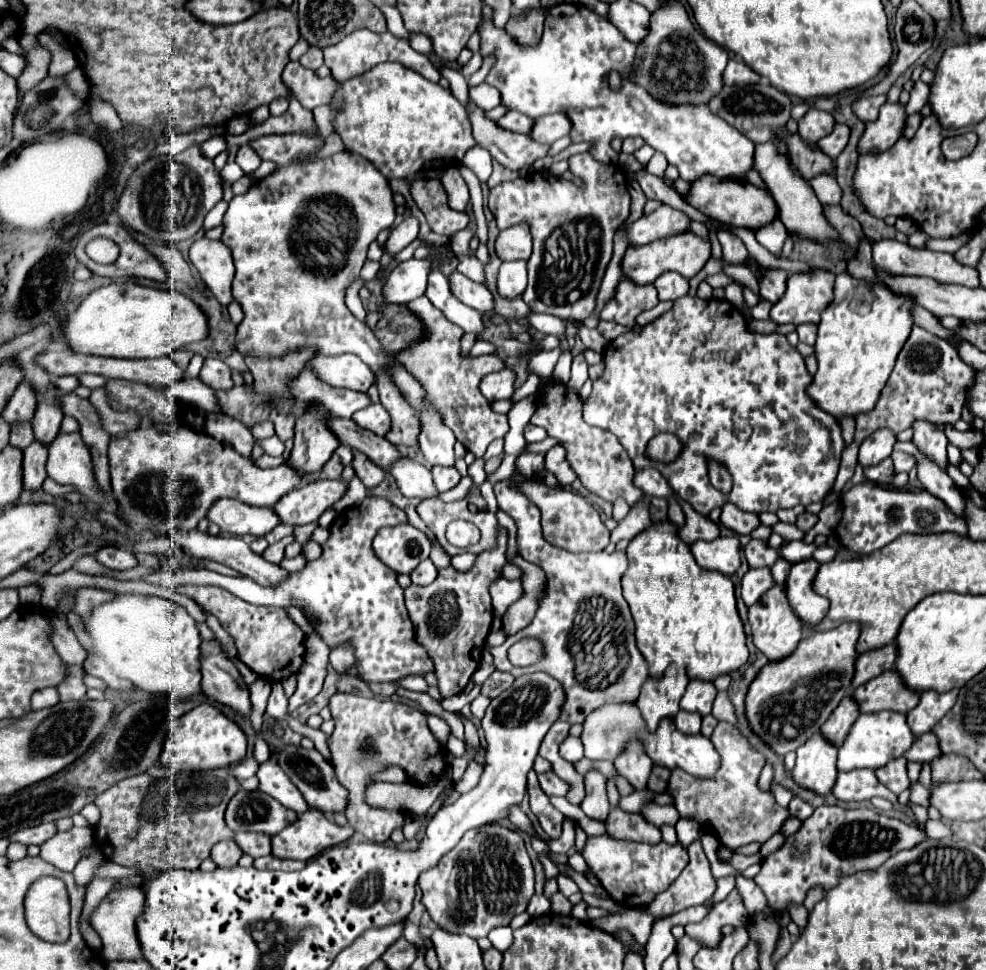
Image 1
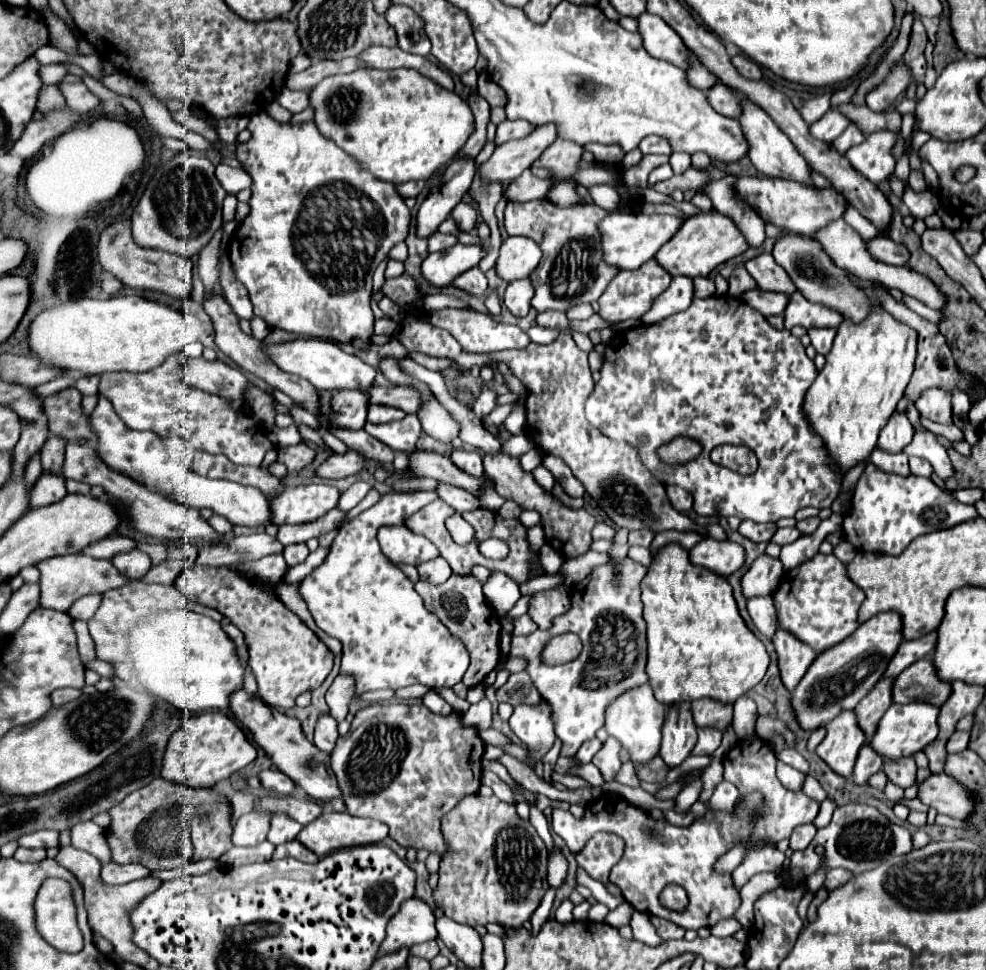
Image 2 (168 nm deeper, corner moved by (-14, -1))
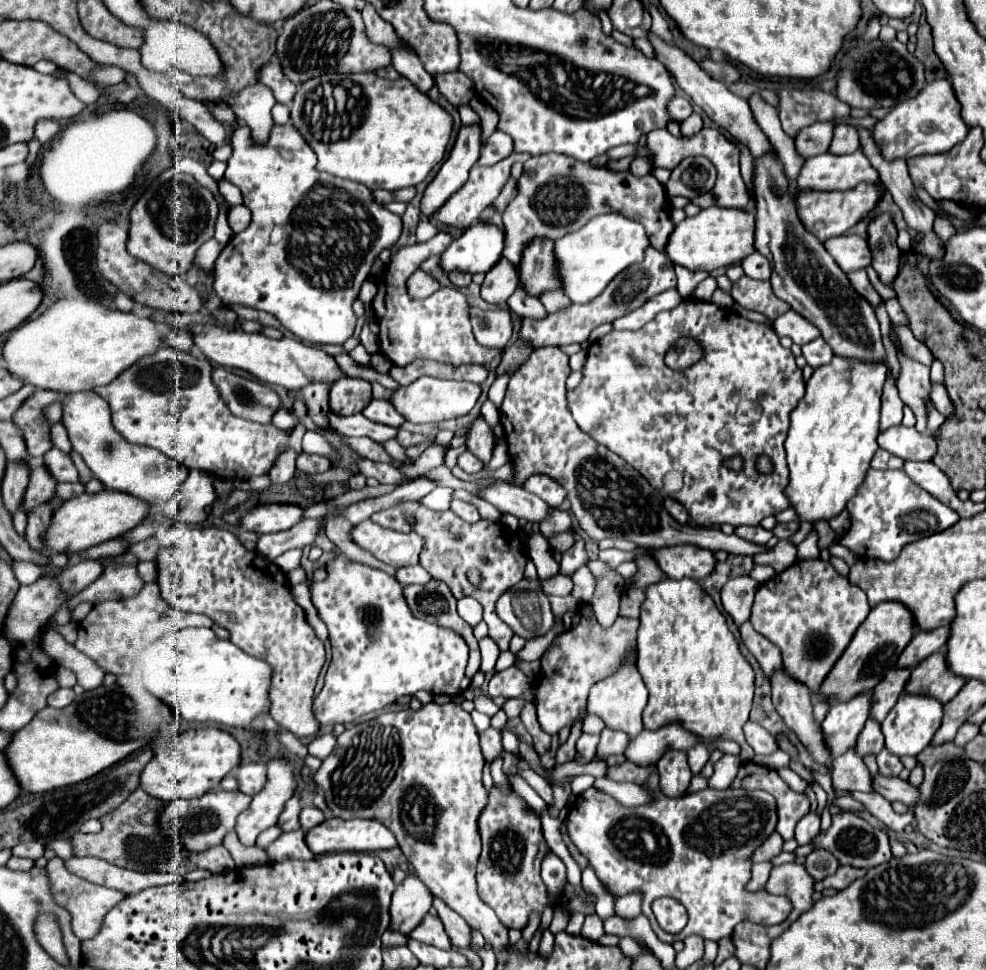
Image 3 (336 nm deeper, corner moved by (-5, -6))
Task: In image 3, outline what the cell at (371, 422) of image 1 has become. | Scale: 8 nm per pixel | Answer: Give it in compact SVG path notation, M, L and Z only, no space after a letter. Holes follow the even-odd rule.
M372 400L364 412L362 412L366 418L370 418L372 422L380 422L380 424L386 424L386 426L392 426L392 428L400 428L406 418L402 418L402 414L392 406L390 400Z

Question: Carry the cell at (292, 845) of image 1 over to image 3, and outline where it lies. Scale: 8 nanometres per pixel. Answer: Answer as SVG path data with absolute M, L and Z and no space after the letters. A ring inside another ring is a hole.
M328 818L306 834L306 842L314 854L326 852L376 852L396 848L394 834L378 820L340 820Z

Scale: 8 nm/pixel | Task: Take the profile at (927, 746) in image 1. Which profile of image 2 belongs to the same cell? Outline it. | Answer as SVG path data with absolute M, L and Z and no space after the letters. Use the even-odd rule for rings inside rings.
M957 731L957 733L953 733L953 735L949 737L949 741L947 741L947 751L949 751L949 753L961 753L961 751L967 749L967 743L969 743L969 733Z

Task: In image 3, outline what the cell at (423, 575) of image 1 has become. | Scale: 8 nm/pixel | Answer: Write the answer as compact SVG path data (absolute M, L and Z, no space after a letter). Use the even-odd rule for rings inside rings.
M406 566L406 568L398 568L396 570L396 580L402 584L402 586L408 586L408 584L422 584L422 582L428 582L430 580L430 574L426 574L426 570L422 570L422 566Z

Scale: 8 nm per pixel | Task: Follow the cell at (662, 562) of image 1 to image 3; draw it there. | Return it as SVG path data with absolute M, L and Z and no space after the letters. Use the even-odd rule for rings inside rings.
M662 578L658 584L654 586L648 586L646 588L646 600L642 604L642 612L640 612L640 628L638 628L638 670L642 674L642 680L650 692L650 698L648 698L648 706L644 708L644 714L642 714L642 722L644 722L644 728L646 730L658 730L662 726L668 726L668 724L680 724L686 732L692 732L696 734L700 740L706 740L706 742L714 742L718 738L722 740L734 740L742 746L742 756L746 758L752 758L754 752L746 746L744 738L742 738L742 726L746 724L748 720L748 714L752 710L752 698L754 698L754 670L752 666L746 662L746 658L740 654L738 650L738 642L736 638L732 636L732 632L728 632L728 626L726 626L726 618L720 614L720 610L716 608L714 600L702 590L702 586L690 578L684 578L684 580L670 580L670 578Z

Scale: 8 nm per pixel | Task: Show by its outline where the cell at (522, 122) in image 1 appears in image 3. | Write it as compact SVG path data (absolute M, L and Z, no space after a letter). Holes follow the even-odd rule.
M496 130L496 132L486 140L478 164L480 164L480 166L492 166L492 164L508 158L510 154L512 154L510 136L508 136L508 134L502 134L500 130Z

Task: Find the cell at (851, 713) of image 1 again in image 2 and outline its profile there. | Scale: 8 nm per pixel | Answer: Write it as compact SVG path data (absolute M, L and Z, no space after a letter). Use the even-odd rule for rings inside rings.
M879 679L877 685L859 701L859 705L855 707L855 715L857 715L857 725L861 727L861 731L867 735L867 739L873 737L879 719L883 717L883 713L889 709L891 701L891 681L893 679Z

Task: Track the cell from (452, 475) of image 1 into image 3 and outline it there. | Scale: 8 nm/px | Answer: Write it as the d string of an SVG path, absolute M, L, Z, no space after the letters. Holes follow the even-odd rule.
M464 452L460 458L458 458L458 466L464 470L464 472L470 472L470 474L476 474L476 472L480 472L482 468L484 468L484 464L482 464L482 460L478 460L472 452Z

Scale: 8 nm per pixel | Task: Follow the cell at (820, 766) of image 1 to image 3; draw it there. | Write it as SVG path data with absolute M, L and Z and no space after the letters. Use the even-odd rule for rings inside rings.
M872 690L860 692L848 702L836 702L822 722L824 738L830 746L830 752L836 756L844 754L856 744L856 738L862 730L862 724L870 716Z

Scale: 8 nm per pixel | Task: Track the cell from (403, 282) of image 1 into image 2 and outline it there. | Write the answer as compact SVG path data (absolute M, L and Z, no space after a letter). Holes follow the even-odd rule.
M457 243L451 249L431 253L423 261L421 273L429 285L447 287L453 283L453 279L459 273L475 267L483 257L485 257L485 247Z

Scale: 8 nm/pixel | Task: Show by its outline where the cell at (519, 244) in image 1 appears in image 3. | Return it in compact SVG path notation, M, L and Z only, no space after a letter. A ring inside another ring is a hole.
M502 258L502 262L494 266L494 270L486 272L486 278L480 286L480 296L488 304L506 306L506 300L516 290L516 286L518 286L518 272L514 270L514 266L510 266L510 262Z

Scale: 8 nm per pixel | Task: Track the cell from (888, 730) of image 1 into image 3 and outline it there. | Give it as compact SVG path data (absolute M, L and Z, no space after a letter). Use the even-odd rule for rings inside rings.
M904 692L896 706L890 710L882 722L882 732L886 736L886 748L896 756L916 756L920 754L936 734L942 724L942 702L926 694L908 694Z

